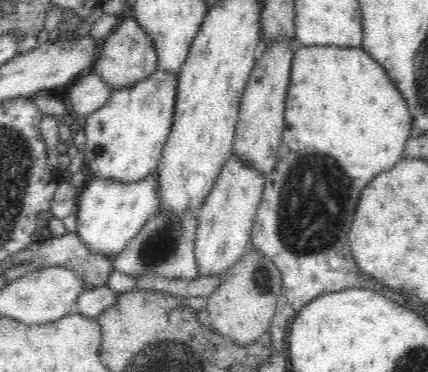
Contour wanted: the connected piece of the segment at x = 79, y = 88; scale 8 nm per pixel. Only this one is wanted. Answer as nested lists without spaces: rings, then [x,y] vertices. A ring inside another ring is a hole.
[[[91,72],[87,76],[76,78],[74,82],[68,94],[68,105],[70,111],[83,123],[87,116],[106,104],[113,90]]]

